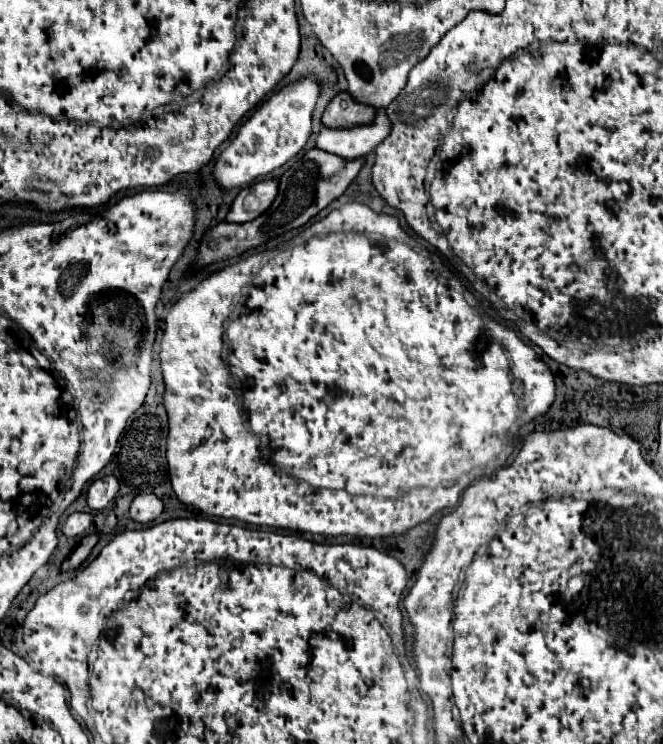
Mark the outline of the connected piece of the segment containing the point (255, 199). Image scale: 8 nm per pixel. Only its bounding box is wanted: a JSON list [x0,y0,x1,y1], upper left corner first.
[227,178,279,224]

